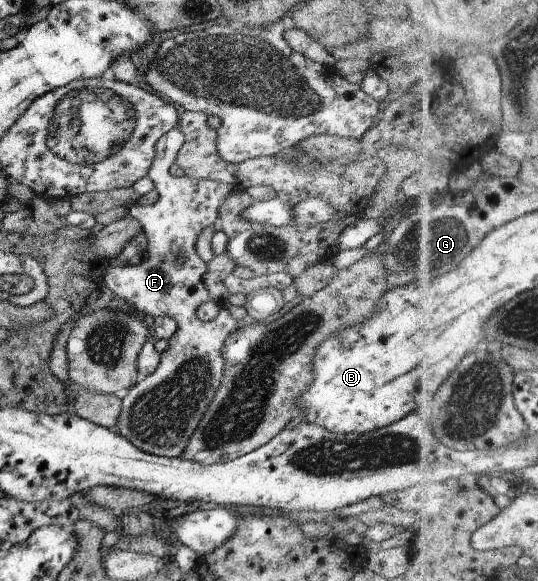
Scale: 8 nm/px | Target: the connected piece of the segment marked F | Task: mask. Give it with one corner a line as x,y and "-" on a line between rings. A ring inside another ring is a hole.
170,128
154,144
154,157
147,171
147,178
154,184
157,198
153,204
133,204
128,209
128,215
140,224
147,243
147,260
135,267
124,270
109,265
103,275
103,284
114,294
117,303
141,311
148,318
169,317
176,324
175,332
167,339
167,346
159,353
159,362
151,375
137,381
120,400
120,413
114,424
114,431
126,438
139,451
157,455
158,457
179,457
183,452
189,437
193,434
199,420
214,397
219,386
223,370
223,357
220,350
223,341
237,327
235,320
228,314
225,305
215,303
219,307
217,316
212,320
202,322
195,317
199,304
210,300
208,290
204,287
202,276
206,271
204,263
195,252
194,242
197,234
205,227
211,227
217,218
220,202
234,189
233,186
196,179
188,175
171,176
169,166
174,162
183,144
183,135
177,128

